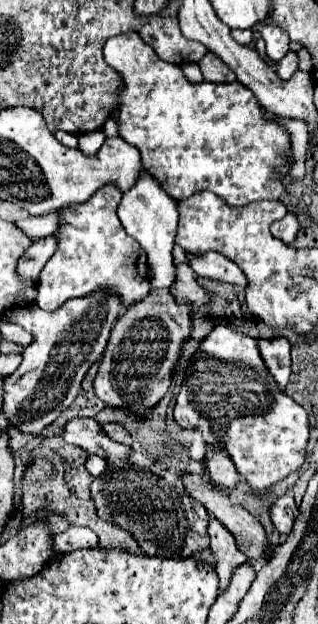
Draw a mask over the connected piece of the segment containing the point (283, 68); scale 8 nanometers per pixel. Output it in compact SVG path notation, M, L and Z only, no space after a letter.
M288 51L288 55L282 61L278 61L276 73L280 79L290 79L296 71L298 71L298 55L296 51Z

